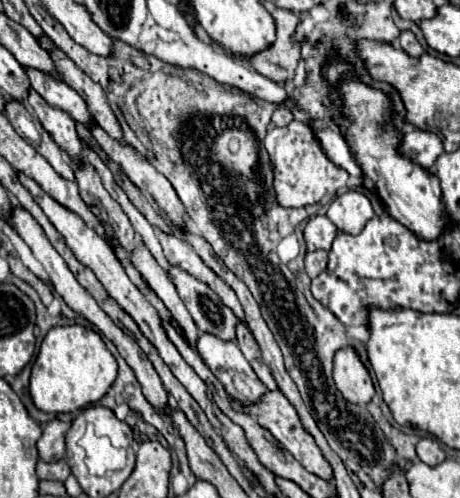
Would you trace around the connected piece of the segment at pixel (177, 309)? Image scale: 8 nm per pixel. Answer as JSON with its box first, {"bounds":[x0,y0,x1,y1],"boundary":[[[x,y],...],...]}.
{"bounds":[131,244,199,348],"boundary":[[[137,244],[131,252],[131,262],[133,266],[141,272],[141,276],[147,280],[147,284],[151,286],[151,290],[163,300],[163,304],[169,308],[171,316],[179,322],[179,326],[183,328],[189,344],[195,348],[195,336],[199,334],[199,330],[195,328],[195,322],[191,320],[187,308],[183,308],[183,302],[179,300],[179,294],[175,292],[175,288],[171,288],[171,282],[167,280],[165,270],[155,262],[155,258],[151,256],[151,252],[147,252],[145,244]]]}

